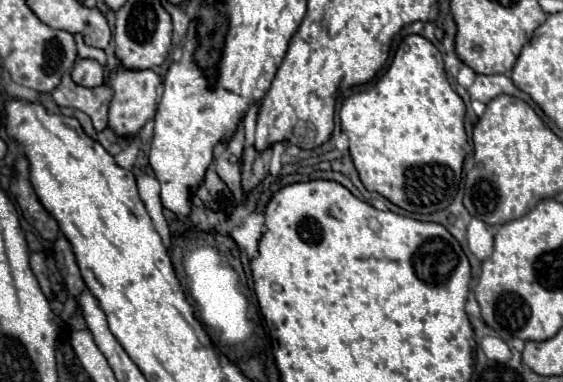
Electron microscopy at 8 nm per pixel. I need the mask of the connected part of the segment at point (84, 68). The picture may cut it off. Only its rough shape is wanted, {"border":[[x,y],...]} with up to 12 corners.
{"border":[[78,59],[70,71],[84,87],[104,83],[104,69],[98,61]]}

